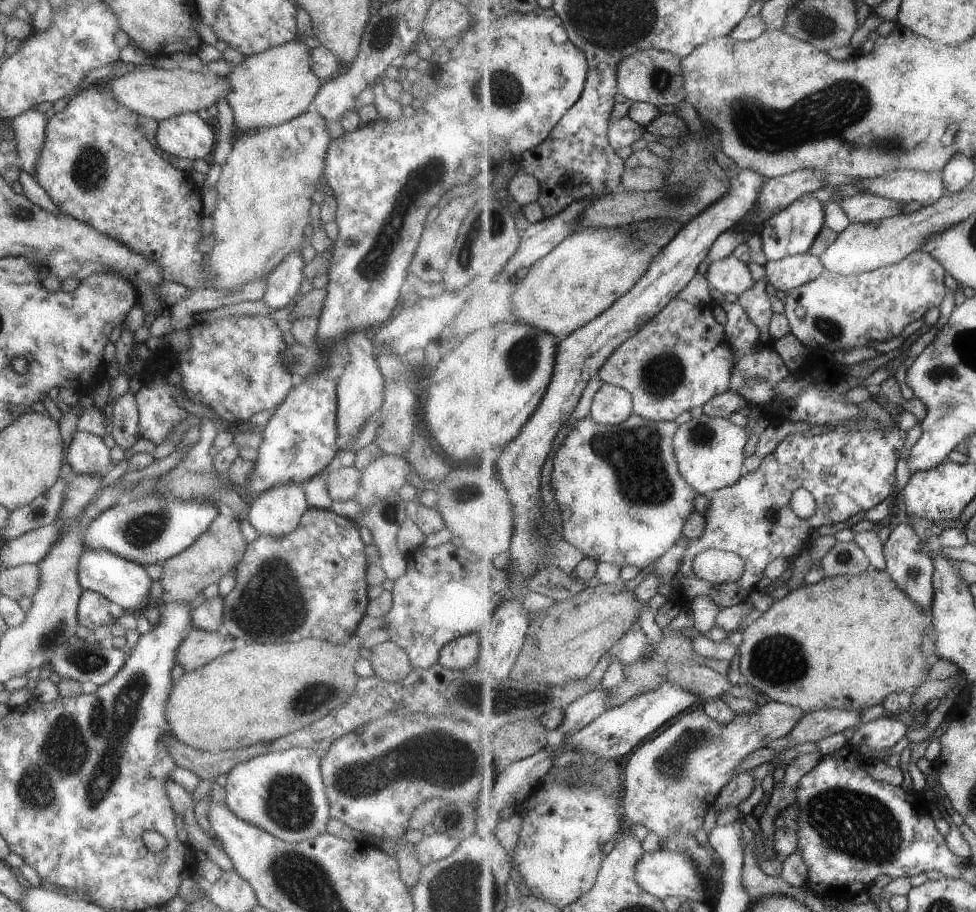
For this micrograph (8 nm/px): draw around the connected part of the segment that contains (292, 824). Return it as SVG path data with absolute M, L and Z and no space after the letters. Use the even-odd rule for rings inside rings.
M305 747L288 748L276 753L255 755L230 768L224 785L225 806L243 822L259 827L271 837L290 843L305 841L325 831L328 820L328 806L323 792L322 778L319 772L320 756Z

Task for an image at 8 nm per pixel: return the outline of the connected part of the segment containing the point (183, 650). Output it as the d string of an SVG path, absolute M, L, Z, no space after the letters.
M191 627L175 651L174 664L181 666L184 672L195 670L233 649L233 640L229 635Z

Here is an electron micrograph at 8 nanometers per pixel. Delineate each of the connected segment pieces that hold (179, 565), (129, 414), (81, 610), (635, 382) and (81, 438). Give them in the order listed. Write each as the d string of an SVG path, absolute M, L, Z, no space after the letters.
M218 514L209 526L187 547L172 557L160 562L163 573L159 578L162 593L160 604L182 601L190 603L209 585L218 584L226 572L233 570L241 560L246 542L240 531L240 524L234 516Z
M129 390L115 400L111 412L110 434L114 444L124 452L131 448L139 437L136 402Z
M81 594L76 606L76 621L91 632L100 626L110 627L115 619L111 617L107 604L109 601L97 594Z
M674 298L657 316L626 340L601 367L599 377L604 383L627 389L634 400L634 412L652 421L673 421L695 406L705 406L717 395L730 389L736 352L726 333L713 314L713 304L691 304Z
M73 431L69 442L63 444L62 455L71 468L71 474L96 474L102 478L111 468L109 449L101 437L85 431Z

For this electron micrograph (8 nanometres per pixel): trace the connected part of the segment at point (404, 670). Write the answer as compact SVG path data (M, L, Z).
M390 640L376 644L370 649L369 664L381 680L397 682L413 668L405 651Z

